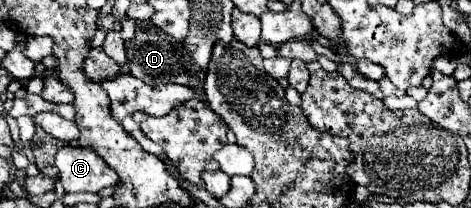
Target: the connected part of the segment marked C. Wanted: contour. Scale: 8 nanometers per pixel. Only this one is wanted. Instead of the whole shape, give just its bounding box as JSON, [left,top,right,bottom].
[56,146,118,192]

